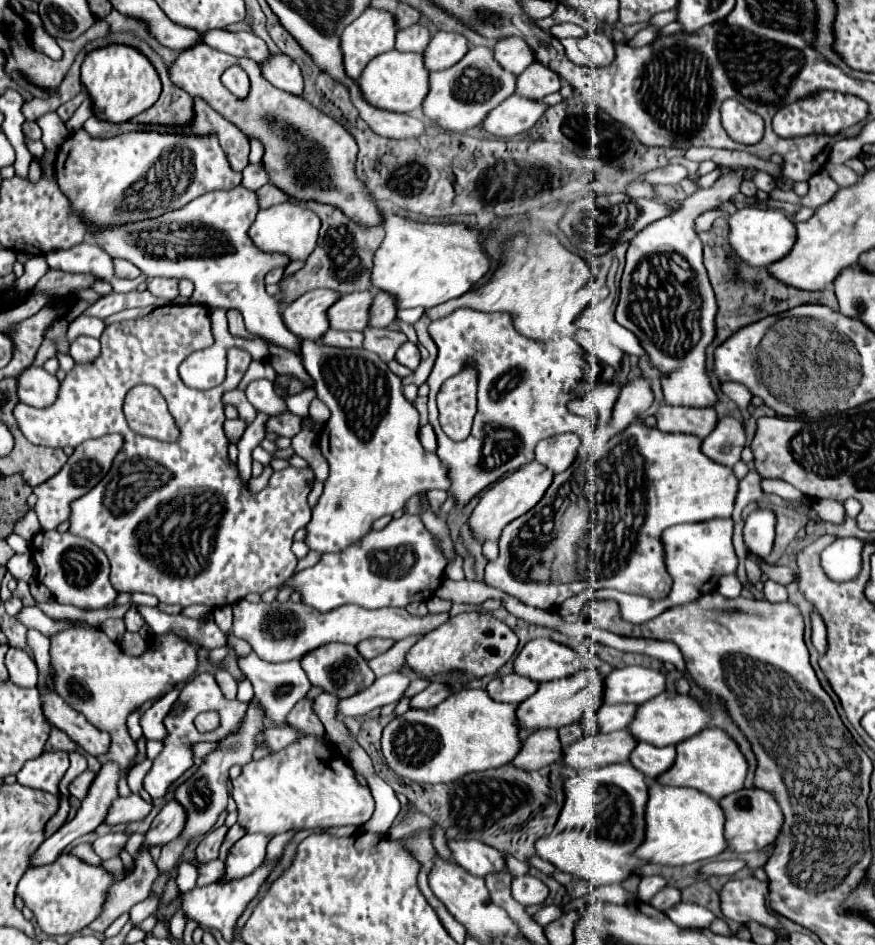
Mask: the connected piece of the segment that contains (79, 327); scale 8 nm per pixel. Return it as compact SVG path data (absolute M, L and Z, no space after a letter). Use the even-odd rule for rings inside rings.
M80 315L69 324L66 334L67 340L71 344L71 342L81 334L99 338L101 332L103 332L103 328L105 328L105 322L103 322L103 320L97 320L97 318L94 317Z

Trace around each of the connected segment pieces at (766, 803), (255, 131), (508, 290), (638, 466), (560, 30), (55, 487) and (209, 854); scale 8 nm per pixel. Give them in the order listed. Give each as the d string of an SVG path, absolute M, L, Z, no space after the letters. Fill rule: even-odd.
M743 788L739 792L725 796L719 804L727 818L727 822L725 822L725 838L729 844L727 850L733 850L739 854L755 852L755 850L763 850L765 846L775 842L775 838L781 830L781 824L783 824L783 814L771 792L761 790L761 788Z
M197 44L181 52L169 72L175 86L187 90L187 94L191 96L205 98L215 112L237 124L245 136L259 138L263 142L263 164L271 176L271 184L287 192L293 200L327 202L331 206L339 206L349 218L355 218L359 224L381 224L381 212L375 206L375 200L357 180L353 170L357 156L355 138L341 124L327 118L325 114L319 114L319 110L315 110L303 98L285 94L283 90L269 84L263 78L257 62L229 56L207 44ZM235 62L239 62L239 66L243 66L247 76L251 78L251 94L247 102L239 102L229 90L225 90L219 80L219 76Z
M535 234L535 236L515 236L505 244L505 264L497 270L497 274L477 290L471 290L463 294L461 298L455 298L451 302L445 302L443 306L437 306L435 310L427 310L431 320L437 320L441 316L451 314L457 308L471 308L479 312L507 312L513 314L515 330L527 338L545 342L553 338L557 314L561 304L567 296L575 294L579 288L583 288L591 280L591 268L587 262L569 250L565 250L559 240L551 234ZM535 240L537 246L531 246L529 242Z
M637 420L627 430L607 440L603 448L599 448L599 452L583 450L579 458L571 464L571 468L555 476L555 482L541 498L541 502L529 510L529 516L519 516L503 528L499 540L499 556L485 566L483 580L485 584L519 598L527 606L549 612L555 612L567 598L577 596L583 590L615 588L621 592L641 594L649 598L665 598L673 582L665 568L665 554L661 542L663 530L675 524L695 524L711 518L729 518L735 506L737 484L739 480L735 478L731 468L713 462L701 452L701 438L693 434L665 434ZM547 534L555 534L555 538L549 540ZM517 540L521 548L541 548L537 560L525 558L515 562L515 574L519 574L521 580L511 570L511 546Z
M557 24L551 28L551 34L555 34L559 40L563 40L563 38L581 38L585 32L577 24Z
M119 434L87 440L85 444L75 448L75 452L69 456L69 460L63 466L63 470L59 474L55 474L55 478L49 478L47 482L43 482L43 486L37 486L33 490L37 494L37 498L39 498L33 510L35 510L37 518L39 518L41 530L53 530L61 522L69 520L69 516L71 516L71 502L81 498L83 494L87 494L91 488L95 488L103 480L103 476L111 468L113 458L121 450L121 446L123 446L123 438Z
M227 826L215 828L215 830L211 830L211 834L207 834L207 836L201 840L201 844L197 846L197 860L199 860L199 862L205 864L205 862L209 862L209 860L219 858L219 848L221 848L221 842L223 842L227 830L229 830Z

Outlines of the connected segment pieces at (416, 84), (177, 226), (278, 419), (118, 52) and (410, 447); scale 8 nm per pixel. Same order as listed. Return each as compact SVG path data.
M389 50L385 54L375 56L359 76L359 88L367 102L391 112L415 112L421 108L423 98L429 94L429 70L425 68L423 54L415 52L399 52Z
M237 186L233 190L207 192L187 206L157 218L119 226L87 224L87 232L111 258L129 260L149 278L171 276L191 280L195 284L195 302L207 308L237 310L243 314L251 334L299 354L299 338L287 330L279 314L279 302L265 292L263 284L269 270L289 264L289 256L263 252L251 242L247 230L257 212L257 194Z
M295 414L271 416L271 420L267 422L267 430L277 432L279 436L293 438L293 436L299 434L299 430L301 430L301 426L299 426L299 416L295 416Z
M109 44L89 52L81 64L81 84L95 102L97 118L107 118L115 124L135 118L155 104L161 94L161 78L153 64L127 44Z
M301 340L301 360L303 360L303 366L305 366L305 372L311 376L311 380L315 382L315 392L317 392L317 398L329 406L331 410L331 420L323 426L321 434L319 434L319 444L321 444L321 450L323 450L323 456L327 458L329 462L329 468L331 468L331 474L325 482L325 490L323 490L323 496L319 500L319 504L313 508L313 516L311 516L311 522L307 524L307 546L311 550L317 550L317 552L339 552L343 548L347 548L349 544L357 542L363 534L367 534L371 530L371 522L385 516L385 514L395 514L397 510L403 508L403 502L407 502L407 498L411 498L413 494L419 494L419 492L427 492L431 488L439 488L439 490L449 490L451 488L451 478L449 478L449 470L441 464L439 456L437 454L431 454L427 452L423 446L421 446L421 440L419 440L419 412L415 410L415 406L411 402L405 400L403 396L403 390L401 390L401 378L395 376L389 366L373 352L369 350L359 350L359 348L333 348L333 346L325 346L321 342L313 342L313 340Z

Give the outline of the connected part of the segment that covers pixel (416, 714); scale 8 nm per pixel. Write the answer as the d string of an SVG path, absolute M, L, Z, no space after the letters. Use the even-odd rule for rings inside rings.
M485 690L451 694L431 710L407 710L383 730L383 756L393 772L415 782L453 782L465 774L509 764L521 750L517 704L495 702Z

